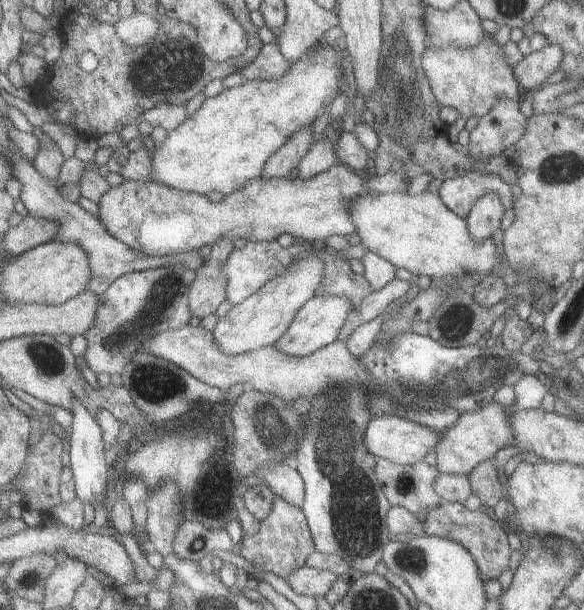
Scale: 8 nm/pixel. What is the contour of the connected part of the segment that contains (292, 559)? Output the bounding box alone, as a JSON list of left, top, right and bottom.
[237,497,315,580]

